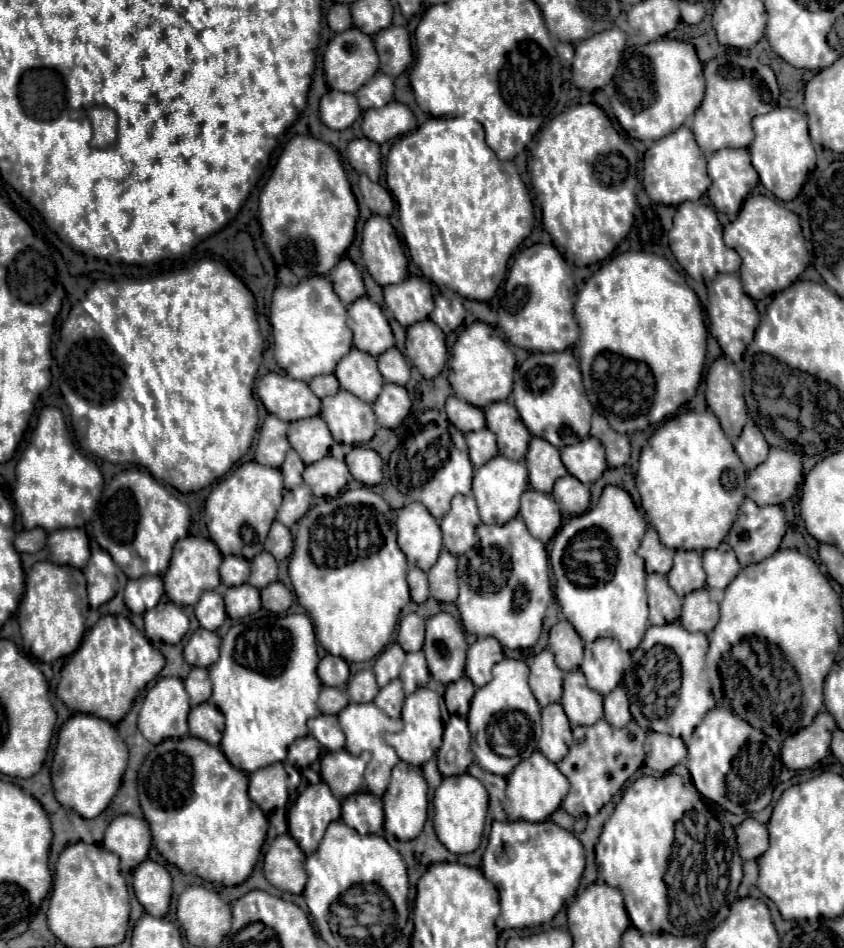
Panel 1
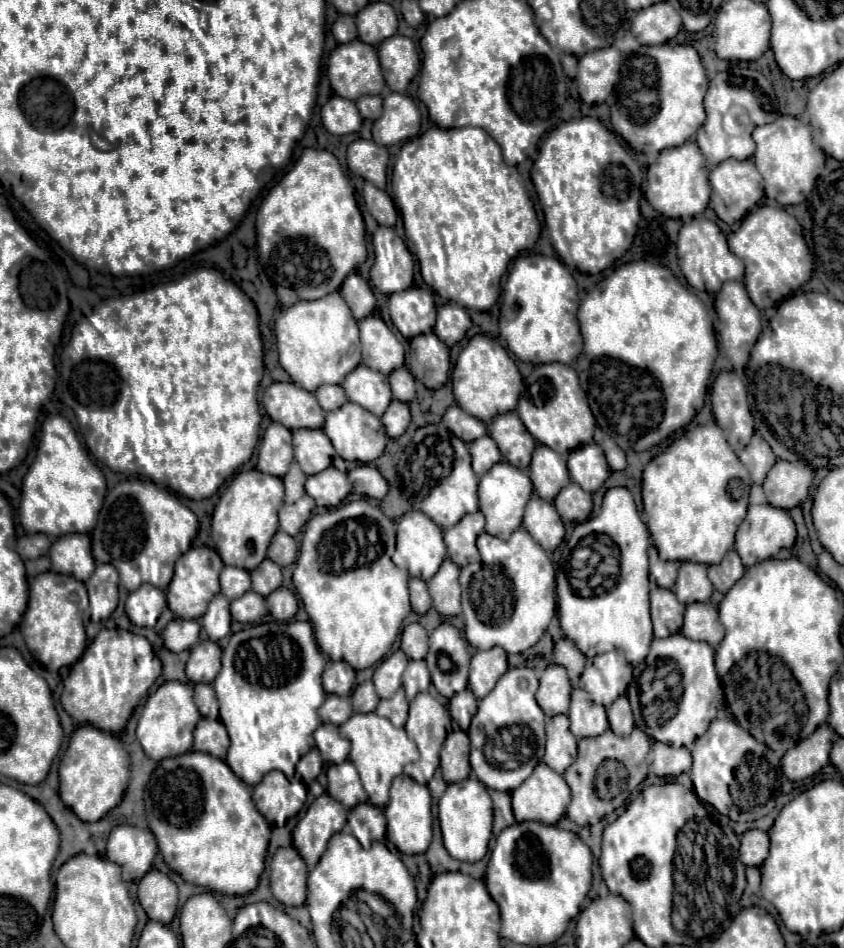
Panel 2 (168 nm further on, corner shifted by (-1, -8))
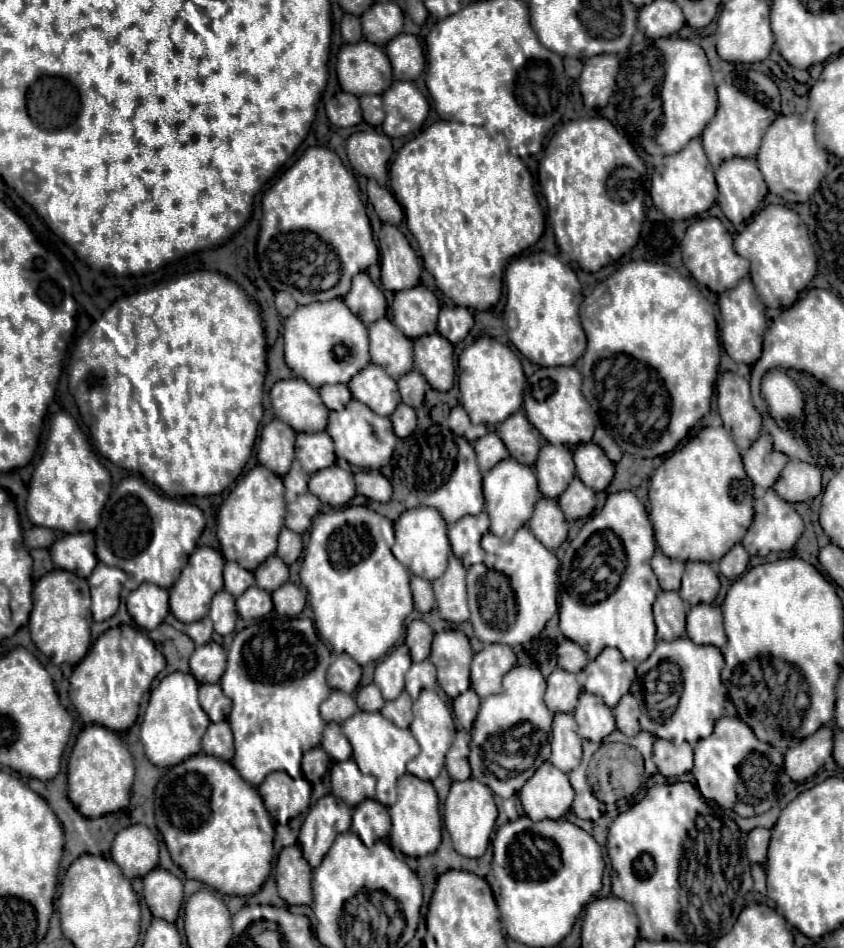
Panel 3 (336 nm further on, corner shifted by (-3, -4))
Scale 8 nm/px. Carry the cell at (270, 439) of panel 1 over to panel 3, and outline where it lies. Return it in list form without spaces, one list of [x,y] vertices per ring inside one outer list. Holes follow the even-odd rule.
[[[273,419],[261,429],[261,443],[257,449],[259,463],[283,477],[289,471],[295,457],[293,443],[295,431],[287,423]]]

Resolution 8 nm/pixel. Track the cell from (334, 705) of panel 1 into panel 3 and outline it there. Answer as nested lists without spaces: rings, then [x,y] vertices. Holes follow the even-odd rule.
[[[333,691],[323,703],[321,703],[321,717],[329,723],[343,723],[343,719],[349,719],[357,713],[357,703],[351,695],[343,691]]]

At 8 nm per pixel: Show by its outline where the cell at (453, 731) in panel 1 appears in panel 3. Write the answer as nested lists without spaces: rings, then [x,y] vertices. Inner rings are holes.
[[[459,731],[449,753],[447,753],[447,771],[451,775],[453,781],[465,781],[471,777],[471,767],[469,767],[469,743],[471,743],[471,735],[467,731]]]

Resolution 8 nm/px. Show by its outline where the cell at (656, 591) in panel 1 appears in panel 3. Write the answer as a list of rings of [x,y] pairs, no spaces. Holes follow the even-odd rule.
[[[661,591],[653,605],[657,639],[671,641],[685,635],[685,615],[687,603],[679,597],[677,591]]]

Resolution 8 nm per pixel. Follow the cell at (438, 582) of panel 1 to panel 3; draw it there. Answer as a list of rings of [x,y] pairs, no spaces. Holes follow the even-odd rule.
[[[451,555],[445,575],[433,581],[439,615],[449,623],[463,623],[469,619],[465,575],[465,567],[459,563],[459,559],[455,559],[455,555]]]

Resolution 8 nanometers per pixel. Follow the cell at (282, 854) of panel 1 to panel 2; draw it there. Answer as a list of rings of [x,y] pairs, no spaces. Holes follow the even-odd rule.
[[[295,847],[277,849],[271,861],[271,893],[283,905],[303,905],[305,903],[305,883],[307,867]]]

